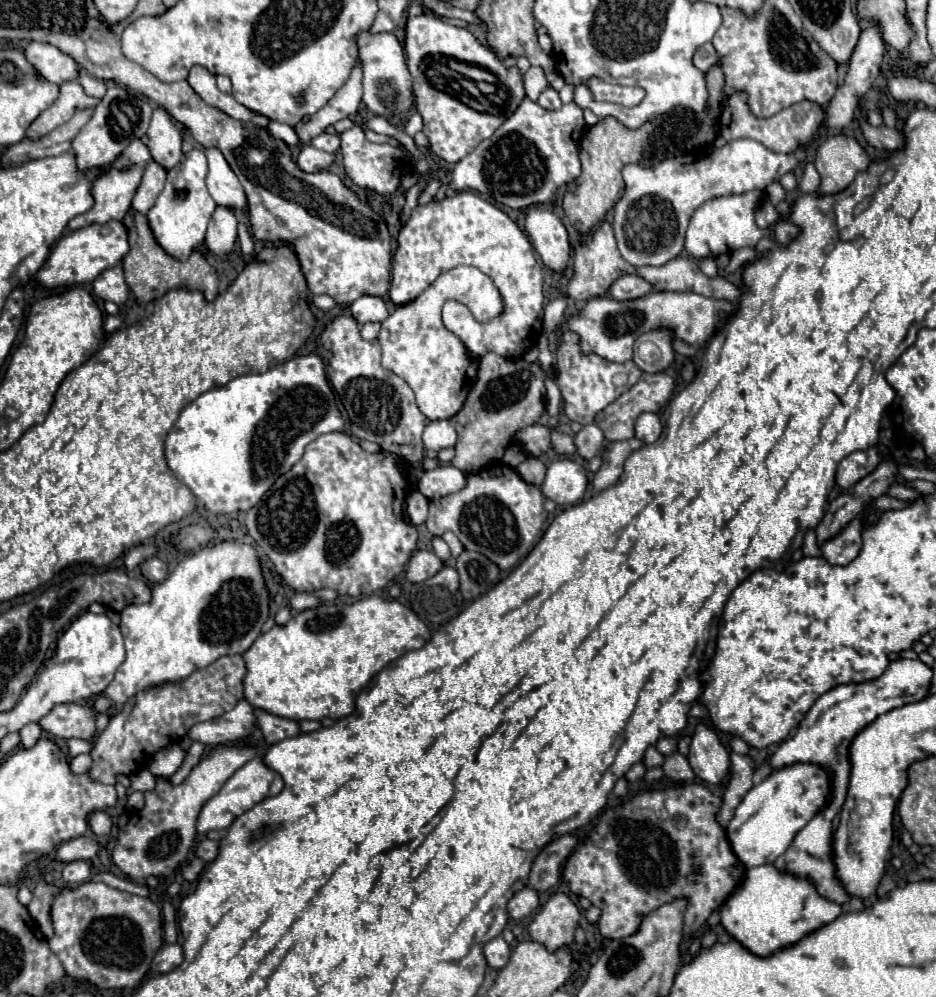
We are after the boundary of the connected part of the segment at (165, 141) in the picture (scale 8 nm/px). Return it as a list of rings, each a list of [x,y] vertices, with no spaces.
[[[154,108],[150,128],[146,132],[152,158],[166,170],[174,168],[182,158],[182,134],[164,108]]]

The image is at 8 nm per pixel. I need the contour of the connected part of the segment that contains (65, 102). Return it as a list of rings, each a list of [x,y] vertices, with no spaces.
[[[64,82],[60,86],[60,96],[54,100],[50,108],[46,108],[28,128],[28,138],[40,138],[54,128],[66,124],[80,108],[94,108],[98,104],[96,98],[88,96],[78,82]]]

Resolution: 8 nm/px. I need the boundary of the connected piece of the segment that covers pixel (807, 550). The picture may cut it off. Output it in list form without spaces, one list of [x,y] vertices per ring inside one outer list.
[[[808,530],[804,535],[802,551],[805,557],[821,557],[822,553],[816,542],[816,534],[814,530]]]

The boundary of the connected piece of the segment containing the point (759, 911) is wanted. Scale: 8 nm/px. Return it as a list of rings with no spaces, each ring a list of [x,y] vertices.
[[[766,864],[746,872],[742,886],[726,900],[720,912],[720,922],[734,940],[740,940],[740,944],[750,952],[756,952],[756,956],[772,956],[780,948],[796,944],[796,940],[802,940],[808,932],[830,924],[840,914],[842,908],[818,896],[808,880],[798,880],[790,874],[778,872],[772,864]]]

